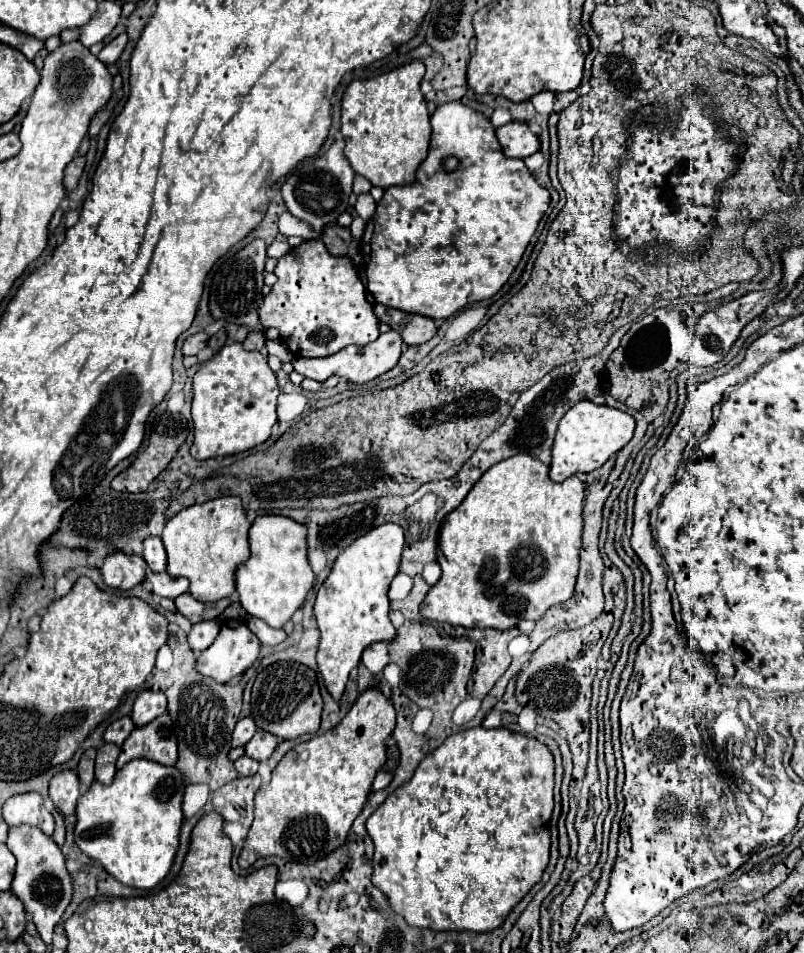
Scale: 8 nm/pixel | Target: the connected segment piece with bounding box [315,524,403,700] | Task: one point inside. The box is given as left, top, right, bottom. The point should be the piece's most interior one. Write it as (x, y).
(352, 609)

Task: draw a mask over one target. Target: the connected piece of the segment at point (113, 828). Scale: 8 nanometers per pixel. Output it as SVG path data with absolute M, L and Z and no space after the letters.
M149 760L127 762L121 770L117 770L109 786L93 782L93 786L79 798L75 812L75 844L83 854L99 862L121 884L145 890L153 888L167 876L179 846L179 828L183 824L183 790L185 778L181 778L181 772L177 768L161 766Z

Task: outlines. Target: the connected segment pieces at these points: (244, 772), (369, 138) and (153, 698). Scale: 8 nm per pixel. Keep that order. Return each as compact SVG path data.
M243 756L239 760L235 760L235 768L239 772L239 776L253 776L257 774L257 768L259 768L259 762L249 758L249 756Z
M411 62L371 80L355 80L343 94L341 134L347 142L345 156L353 170L373 186L413 184L419 164L427 158L431 124L425 98L419 90L423 74L425 64Z
M143 690L137 694L131 718L135 726L145 726L147 722L155 720L167 710L167 698L163 692L153 692L153 690Z

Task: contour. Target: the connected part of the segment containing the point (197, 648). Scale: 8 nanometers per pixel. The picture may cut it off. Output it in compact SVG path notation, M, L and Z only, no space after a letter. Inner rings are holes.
M207 620L207 622L193 624L193 628L189 632L189 646L191 646L191 650L197 654L197 652L203 652L205 648L209 648L213 644L213 640L217 638L219 628L221 626L219 626L217 620Z

